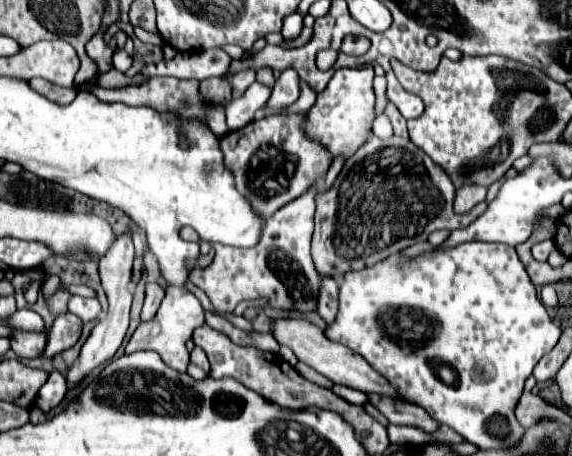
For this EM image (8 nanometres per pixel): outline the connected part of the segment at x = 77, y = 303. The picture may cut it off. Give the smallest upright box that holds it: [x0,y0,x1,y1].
[69,296,101,324]

